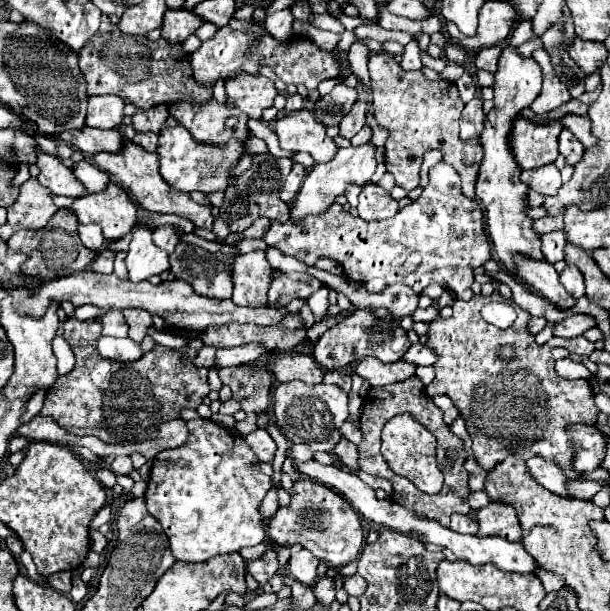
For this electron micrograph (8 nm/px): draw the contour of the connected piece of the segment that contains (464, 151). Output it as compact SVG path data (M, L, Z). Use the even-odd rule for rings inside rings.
M373 53L369 57L369 77L371 77L371 89L373 89L373 107L375 107L375 119L389 131L389 139L385 143L385 165L387 171L395 177L395 183L403 187L405 191L411 191L419 187L419 163L423 161L423 153L427 149L441 149L443 161L449 163L463 181L463 193L469 199L475 199L475 181L477 181L477 169L481 165L483 147L479 139L461 139L459 137L459 117L465 107L465 103L459 97L459 91L455 83L449 83L445 79L427 79L421 71L405 71L389 53Z

